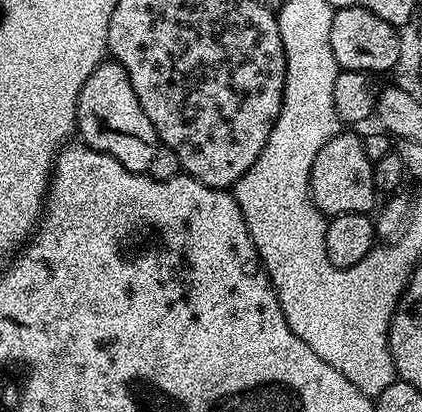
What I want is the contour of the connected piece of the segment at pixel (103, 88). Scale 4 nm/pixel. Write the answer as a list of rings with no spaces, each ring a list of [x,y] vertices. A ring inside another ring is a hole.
[[[104,59],[88,79],[84,79],[76,115],[76,133],[85,144],[104,155],[112,155],[112,159],[128,167],[128,171],[146,173],[160,142],[156,127],[152,127],[152,119],[144,115],[144,107],[140,107],[140,99],[136,99],[136,91],[132,91],[132,79],[128,79],[128,71],[124,71],[122,65],[113,59]]]

